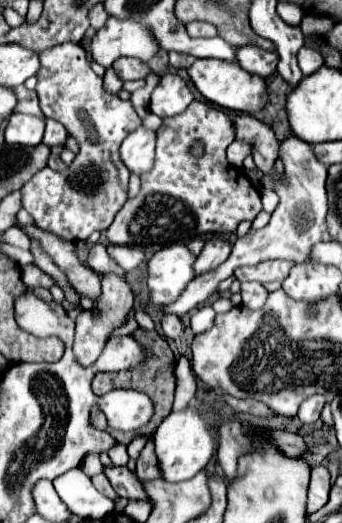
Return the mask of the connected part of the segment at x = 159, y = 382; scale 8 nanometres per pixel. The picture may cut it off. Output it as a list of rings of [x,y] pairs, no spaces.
[[[138,328],[134,332],[136,336],[140,336],[140,340],[144,340],[144,344],[148,344],[148,348],[152,348],[152,360],[148,360],[148,364],[142,364],[142,368],[136,368],[136,370],[128,370],[128,372],[118,372],[118,374],[108,374],[108,372],[102,372],[102,374],[96,374],[94,382],[92,382],[92,390],[94,394],[98,396],[104,396],[106,392],[110,390],[116,390],[116,388],[132,388],[132,390],[140,390],[140,392],[146,392],[152,400],[154,400],[154,406],[156,406],[156,412],[154,412],[154,418],[150,420],[148,426],[144,426],[142,434],[116,434],[116,432],[110,432],[112,436],[118,438],[118,442],[122,444],[128,444],[134,436],[146,436],[146,438],[152,438],[158,424],[172,412],[172,404],[174,404],[174,366],[176,366],[176,360],[174,360],[174,354],[168,346],[168,342],[158,334],[158,332],[146,332],[142,328]]]

